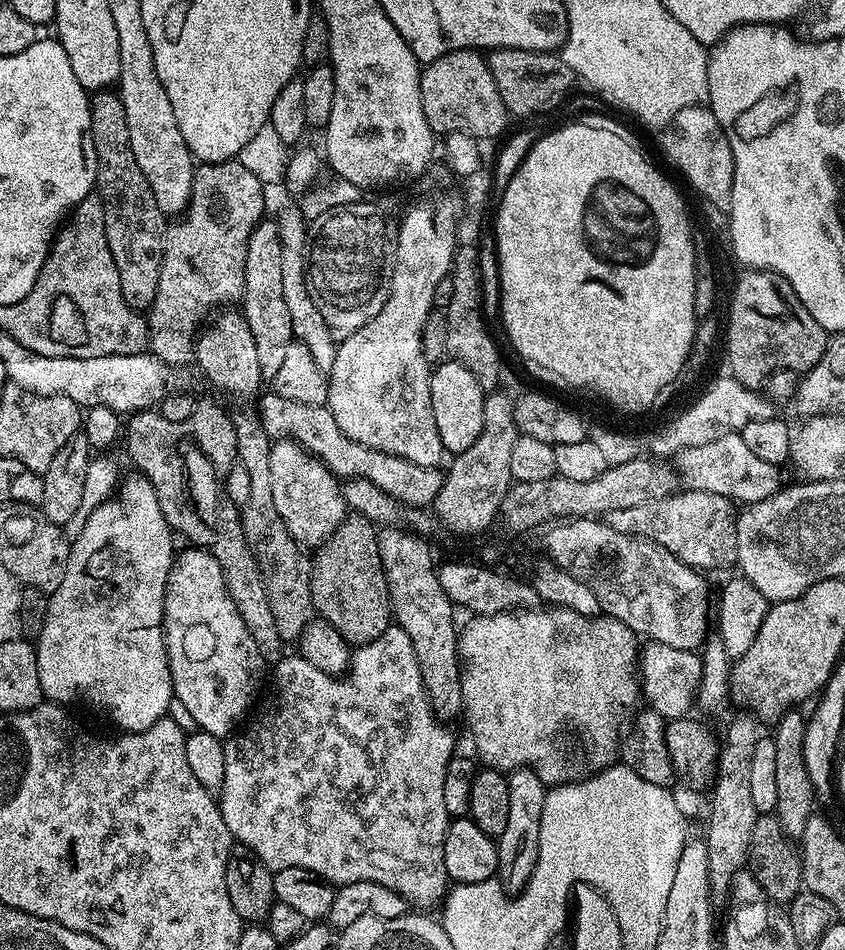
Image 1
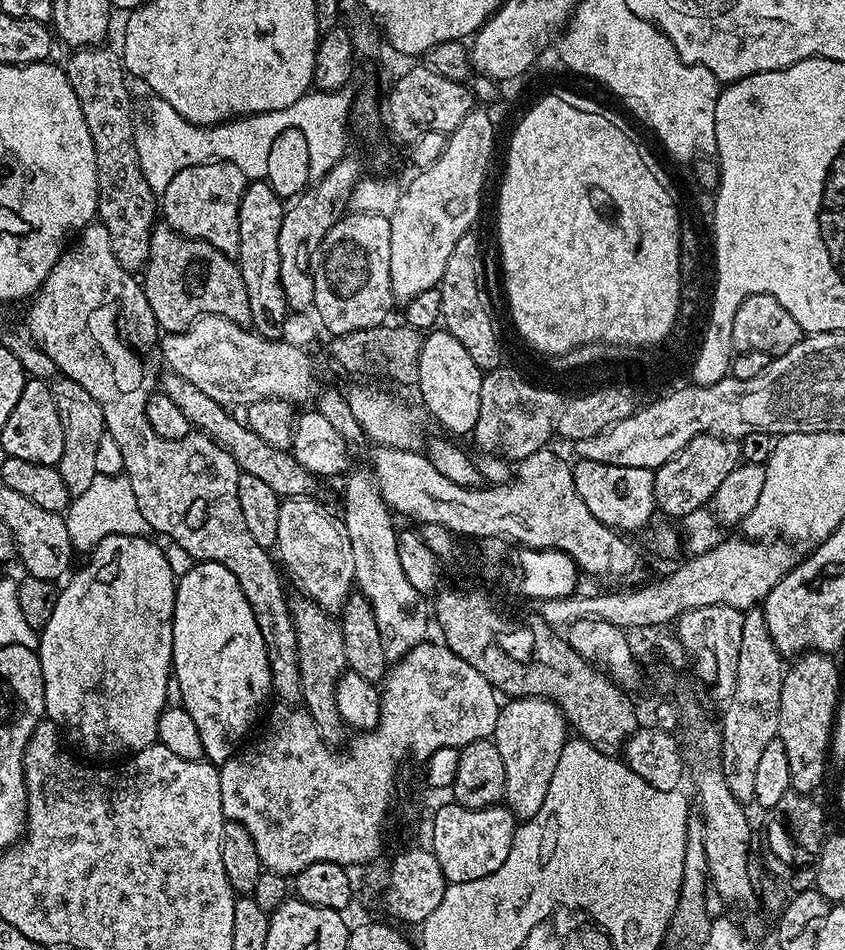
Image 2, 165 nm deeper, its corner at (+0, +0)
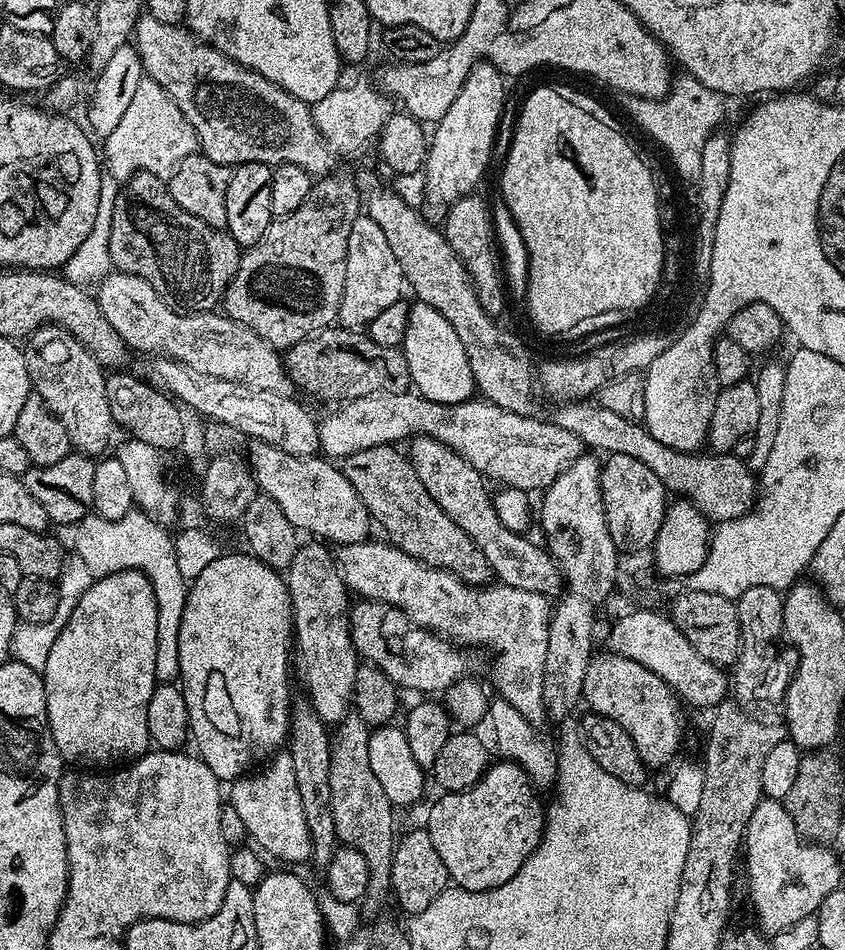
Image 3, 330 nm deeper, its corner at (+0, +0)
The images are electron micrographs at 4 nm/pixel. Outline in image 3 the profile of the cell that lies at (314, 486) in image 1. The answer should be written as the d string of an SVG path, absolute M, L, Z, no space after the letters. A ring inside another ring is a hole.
M320 542L301 543L294 554L293 561L286 569L286 583L290 602L292 603L292 626L294 629L294 652L298 657L298 672L304 675L306 695L312 701L312 709L318 718L327 726L334 726L347 715L350 710L354 678L358 667L356 647L352 645L352 629L350 627L350 591L344 584L337 568L333 553L327 552Z

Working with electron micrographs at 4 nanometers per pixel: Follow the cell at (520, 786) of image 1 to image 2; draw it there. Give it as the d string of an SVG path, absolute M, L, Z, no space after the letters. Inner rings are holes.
M522 696L509 699L507 703L501 707L490 739L498 746L502 766L506 769L503 803L517 821L523 822L534 818L546 799L546 790L550 790L550 778L554 778L558 757L570 739L570 725L560 707L545 696Z

